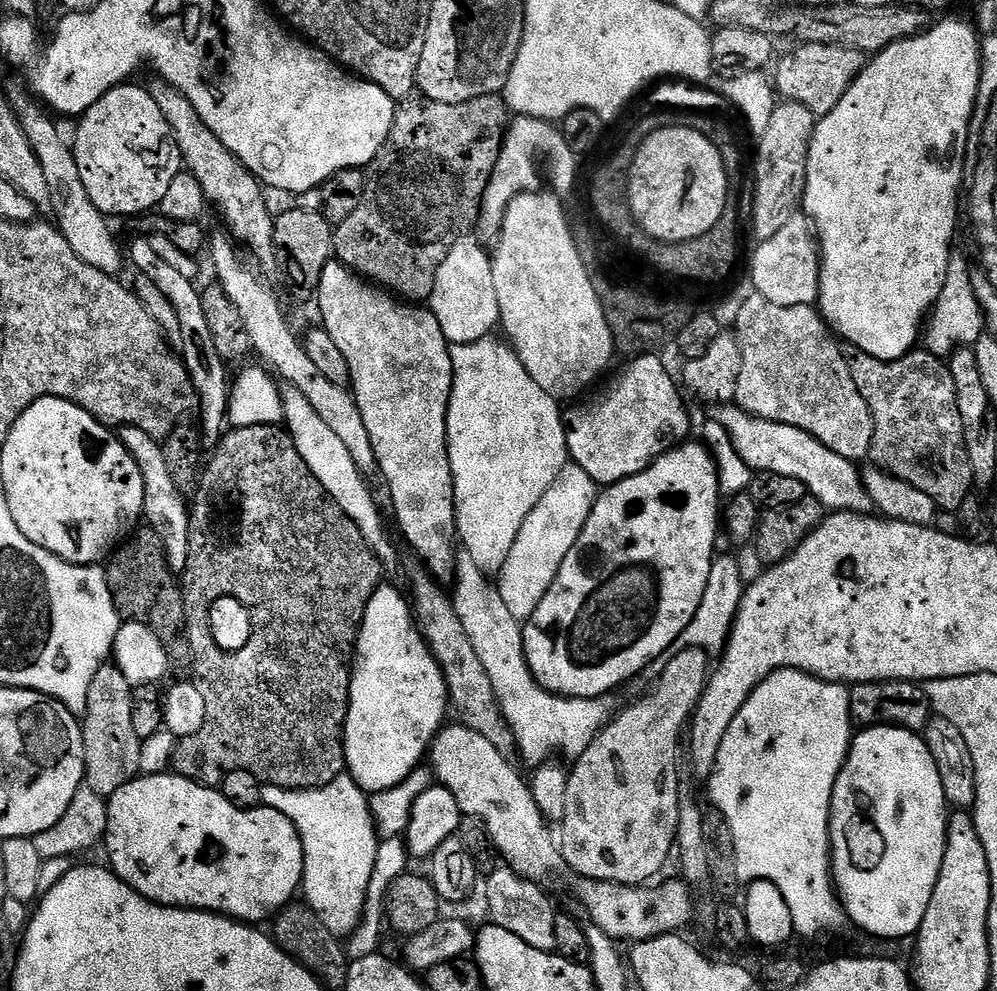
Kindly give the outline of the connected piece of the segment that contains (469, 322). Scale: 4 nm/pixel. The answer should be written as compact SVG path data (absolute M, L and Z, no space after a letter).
M469 238L467 240L459 240L450 250L450 254L446 254L446 262L442 262L442 266L438 266L438 274L434 278L434 290L430 297L430 307L434 318L438 318L438 326L442 326L442 334L448 339L449 345L452 346L463 346L470 342L478 342L484 336L493 335L494 329L500 324L500 307L498 306L498 293L494 291L494 274L492 273L492 258L491 255L486 251L480 244L475 244L475 239Z

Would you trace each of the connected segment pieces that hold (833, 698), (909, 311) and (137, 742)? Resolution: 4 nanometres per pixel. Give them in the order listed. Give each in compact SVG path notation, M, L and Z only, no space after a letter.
M780 668L770 674L746 698L742 710L734 714L716 765L706 787L712 791L712 804L729 823L737 855L740 882L774 882L790 906L795 935L812 940L827 932L840 932L846 925L844 906L836 895L832 879L832 791L848 757L854 735L850 714L849 689L800 672Z
M940 18L940 20L931 25L920 35L903 40L902 42L894 42L888 48L883 48L881 52L875 53L865 63L864 69L861 70L860 76L850 86L850 90L846 90L846 94L842 98L842 102L838 102L838 106L834 106L834 110L830 110L828 116L819 117L816 132L812 135L810 142L810 154L808 155L808 173L806 174L806 190L804 191L803 211L806 213L809 221L814 225L815 235L818 237L818 247L820 250L820 295L818 297L818 311L824 318L825 324L832 329L833 333L841 341L858 346L862 350L866 350L866 354L870 354L879 360L897 360L913 351L917 347L918 341L922 336L922 325L925 323L926 317L929 315L930 309L936 303L938 294L942 294L942 286L946 282L946 270L948 264L954 255L952 249L952 235L956 232L956 196L961 195L960 183L964 177L964 155L968 149L968 135L970 134L970 122L972 121L972 111L976 105L976 95L978 94L978 82L980 81L980 45L981 37L976 37L976 32L964 20L944 20L948 18Z
M105 662L94 682L90 682L90 694L82 717L84 730L84 778L95 794L110 798L122 786L141 775L140 746L142 741L134 734L132 717L132 693L134 686L117 668L115 663Z

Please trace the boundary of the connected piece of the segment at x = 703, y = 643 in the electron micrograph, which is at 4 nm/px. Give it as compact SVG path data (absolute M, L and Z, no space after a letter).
M719 555L713 559L710 570L710 579L707 582L706 592L699 603L698 613L694 614L690 625L666 650L654 658L634 681L637 693L644 694L649 691L662 678L667 666L673 662L674 658L682 654L688 648L701 648L709 657L719 657L728 642L729 634L732 632L733 622L736 620L737 610L740 608L741 599L744 597L746 585L742 579L735 557Z

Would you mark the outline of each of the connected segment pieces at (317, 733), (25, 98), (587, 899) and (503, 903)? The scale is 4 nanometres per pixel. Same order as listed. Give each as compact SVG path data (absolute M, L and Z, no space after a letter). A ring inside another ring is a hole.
M259 424L258 426L246 426L245 428L232 428L231 430L225 431L223 435L219 437L218 443L220 443L220 445L217 446L216 453L212 456L212 461L210 461L209 464L207 461L207 463L203 465L200 488L196 491L195 497L190 504L190 515L188 518L190 554L186 558L186 570L182 574L182 587L184 589L184 636L192 651L192 660L194 664L197 664L194 683L198 694L202 694L202 699L206 701L206 723L202 726L202 730L198 730L198 734L194 734L193 736L181 736L177 739L176 750L172 755L170 768L175 775L186 778L187 780L193 780L195 784L202 784L205 788L216 788L224 781L226 774L234 774L234 770L250 770L250 774L254 774L254 778L258 778L261 784L269 784L275 788L282 788L286 792L305 792L306 790L314 790L315 788L325 788L326 786L330 786L330 782L334 782L334 778L343 776L346 772L344 762L344 723L348 717L352 670L356 654L356 639L360 637L360 627L364 621L366 606L370 602L370 598L376 593L377 588L381 587L382 580L380 580L380 571L382 571L382 565L376 555L373 554L372 547L368 545L366 538L362 538L362 530L358 530L358 526L354 526L354 522L350 522L350 518L346 518L342 506L338 506L338 502L334 502L334 498L330 498L330 494L326 494L326 490L322 490L322 482L318 482L318 478L314 478L314 474L310 474L310 466L306 466L306 462L302 462L302 454L298 454L298 450L292 445L291 436L288 435L283 427L274 424ZM223 596L229 596L238 602L242 602L242 606L248 608L248 613L252 619L250 642L246 642L246 646L242 646L242 650L238 650L237 652L223 652L212 640L212 634L208 627L208 614L212 611L212 603L215 600L221 600Z
M23 83L20 84L7 85L8 101L38 158L38 163L42 166L46 186L50 186L52 203L50 212L51 215L56 215L54 217L56 227L64 235L66 242L70 242L74 254L78 254L78 258L86 262L86 266L94 266L94 270L102 270L102 274L107 276L119 277L124 264L126 268L126 256L125 253L124 256L120 253L120 244L116 241L111 226L108 225L111 224L109 217L100 212L98 206L94 206L94 202L90 202L90 194L86 194L82 174L78 174L75 151L61 143L55 130L55 119L41 107L37 97Z
M577 879L576 896L580 899L582 907L588 911L591 923L598 930L602 930L611 940L617 942L639 942L641 940L653 940L656 936L666 936L676 934L681 931L680 927L687 922L691 916L694 916L694 908L692 912L692 896L689 885L683 879L668 880L665 884L657 883L655 886L629 886L626 884L611 884L605 880L585 880Z
M507 866L497 867L496 871L487 873L488 885L484 888L484 896L488 899L488 912L491 923L510 930L510 934L518 934L526 946L534 946L534 950L555 952L556 935L554 922L558 909L552 900L543 892L539 883L526 880Z

